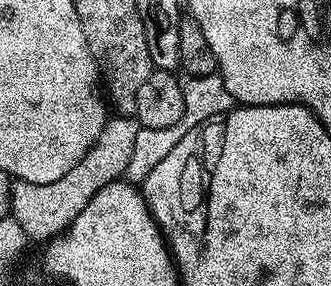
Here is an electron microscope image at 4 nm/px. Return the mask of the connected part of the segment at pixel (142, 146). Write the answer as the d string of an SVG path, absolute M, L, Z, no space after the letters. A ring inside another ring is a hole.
M220 74L204 75L201 78L191 77L184 85L184 101L183 115L179 121L171 127L171 129L147 129L140 126L134 142L134 150L124 173L126 182L140 185L144 183L148 173L171 153L171 149L175 147L191 131L197 128L201 123L205 123L209 119L213 119L217 115L224 114L232 108L233 100L230 97L226 86ZM189 82L189 83L188 83Z

